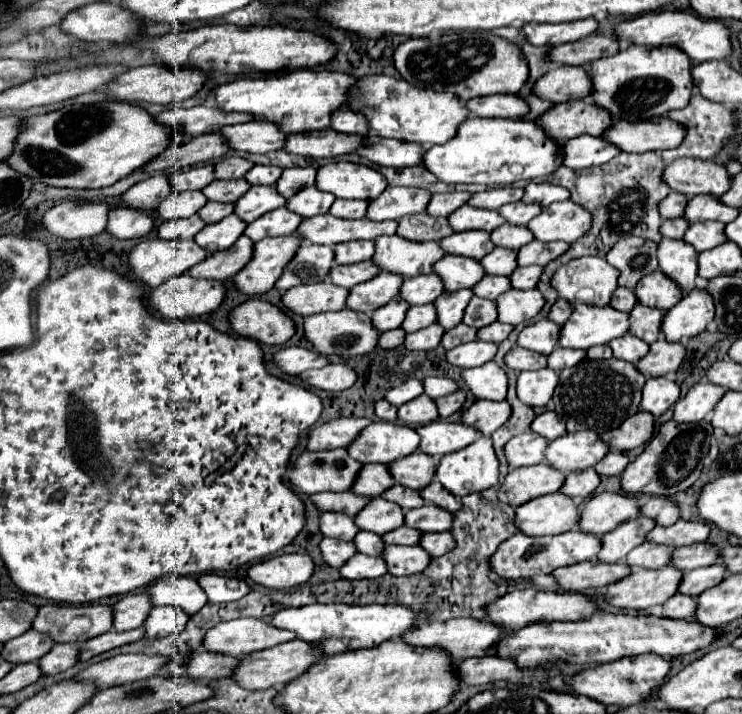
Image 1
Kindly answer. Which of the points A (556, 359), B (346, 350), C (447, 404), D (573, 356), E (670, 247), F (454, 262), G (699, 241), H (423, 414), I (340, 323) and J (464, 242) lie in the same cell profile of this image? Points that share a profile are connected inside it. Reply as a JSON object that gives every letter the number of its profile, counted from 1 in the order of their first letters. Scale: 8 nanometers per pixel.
{"A":1,"B":2,"C":3,"D":1,"E":4,"F":5,"G":6,"H":7,"I":2,"J":8}

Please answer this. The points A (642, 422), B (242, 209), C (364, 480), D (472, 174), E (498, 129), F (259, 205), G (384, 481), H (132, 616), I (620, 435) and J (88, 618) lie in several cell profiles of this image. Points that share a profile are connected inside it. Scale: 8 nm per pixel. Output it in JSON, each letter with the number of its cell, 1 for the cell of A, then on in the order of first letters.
{"A":1,"B":2,"C":3,"D":4,"E":4,"F":2,"G":3,"H":5,"I":1,"J":6}

